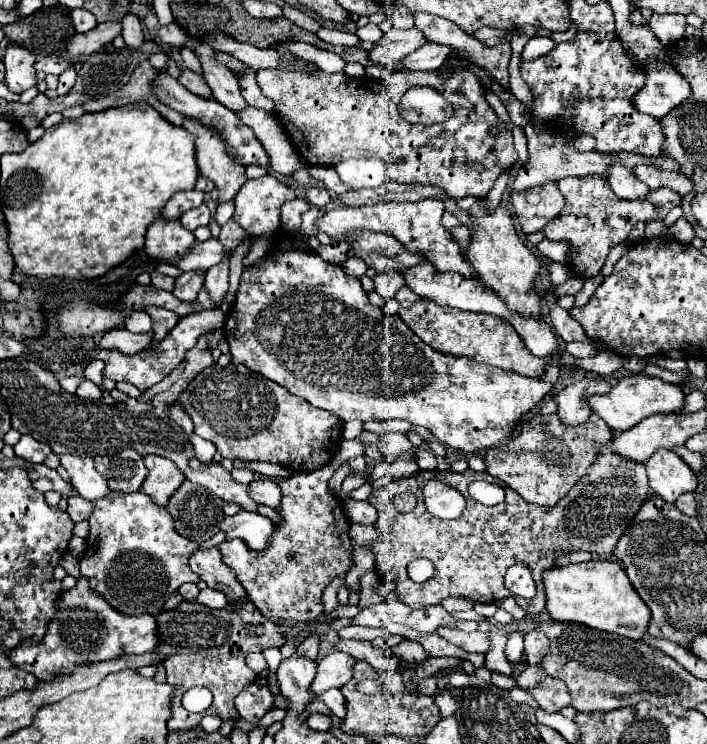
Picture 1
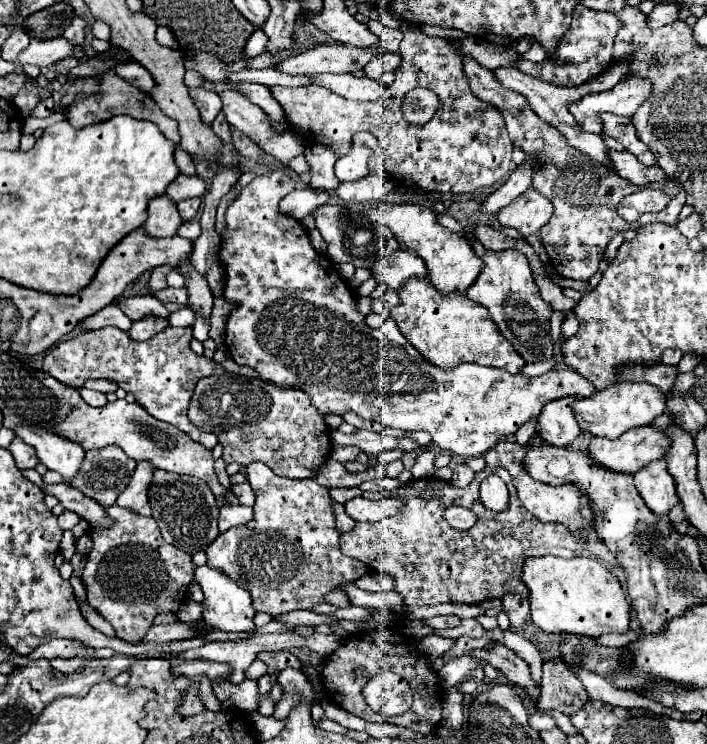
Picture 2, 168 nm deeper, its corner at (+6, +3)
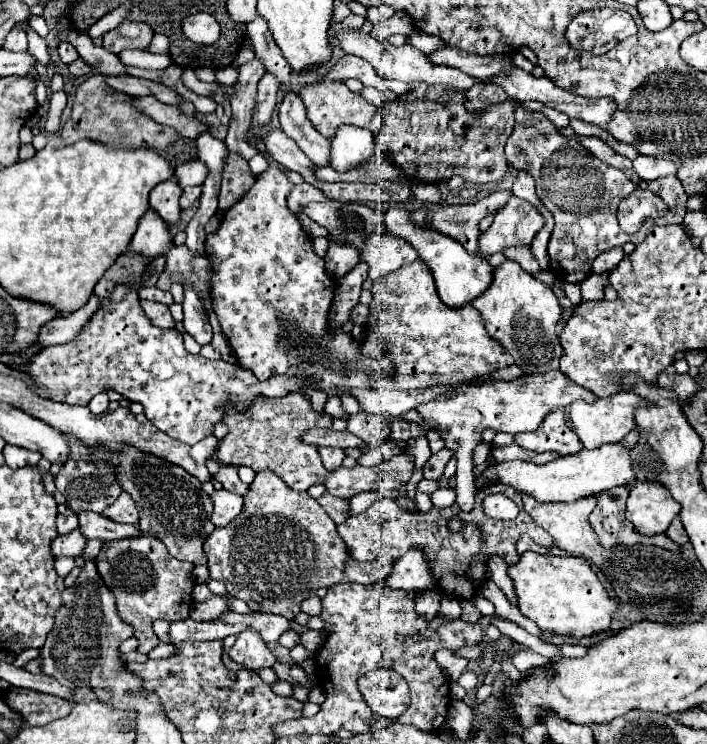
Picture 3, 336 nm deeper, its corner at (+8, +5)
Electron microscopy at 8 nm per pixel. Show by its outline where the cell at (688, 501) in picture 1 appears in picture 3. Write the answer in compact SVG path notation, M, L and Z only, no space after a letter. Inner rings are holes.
M677 516L677 518L671 522L671 526L667 528L667 536L669 536L673 542L677 542L679 546L683 546L683 544L687 542L687 534L685 534L685 528L683 528L679 516Z

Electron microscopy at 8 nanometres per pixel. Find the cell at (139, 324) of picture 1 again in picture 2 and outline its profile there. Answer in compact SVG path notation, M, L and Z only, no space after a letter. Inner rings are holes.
M109 304L105 308L101 308L97 314L85 318L79 328L83 330L99 330L99 328L105 328L105 326L117 326L117 328L123 328L123 330L129 330L133 324L131 318L127 318L119 306L115 304Z

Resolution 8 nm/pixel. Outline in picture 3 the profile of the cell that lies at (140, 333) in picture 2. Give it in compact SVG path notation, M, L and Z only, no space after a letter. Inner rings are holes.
M141 300L141 308L153 326L159 326L159 328L173 328L175 326L175 320L173 320L173 316L165 304Z

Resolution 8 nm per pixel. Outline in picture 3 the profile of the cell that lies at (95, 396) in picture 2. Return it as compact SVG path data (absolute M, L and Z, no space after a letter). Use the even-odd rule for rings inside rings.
M101 392L101 394L93 396L93 400L89 402L89 408L91 408L93 412L101 414L101 412L105 412L105 410L107 410L107 404L109 404L109 398L107 398L107 394L105 394L105 392Z

